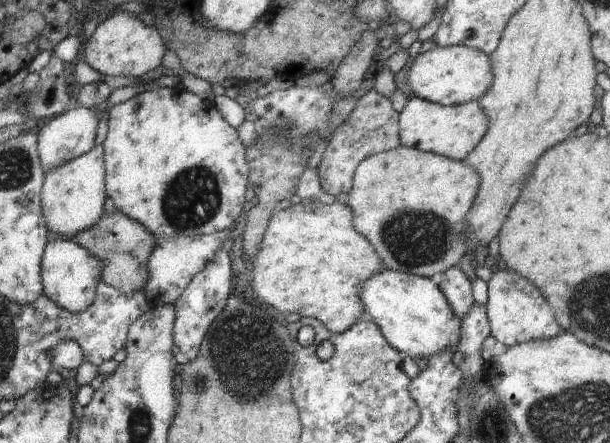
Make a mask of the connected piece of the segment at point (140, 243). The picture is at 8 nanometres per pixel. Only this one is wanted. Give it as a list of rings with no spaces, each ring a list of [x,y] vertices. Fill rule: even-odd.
[[[116,209],[112,214],[106,214],[91,228],[85,229],[74,236],[74,240],[85,247],[92,255],[95,255],[103,263],[101,267],[101,281],[115,287],[120,293],[130,296],[136,292],[144,293],[145,285],[149,280],[148,260],[156,245],[156,236],[151,234],[141,223],[126,217]]]

